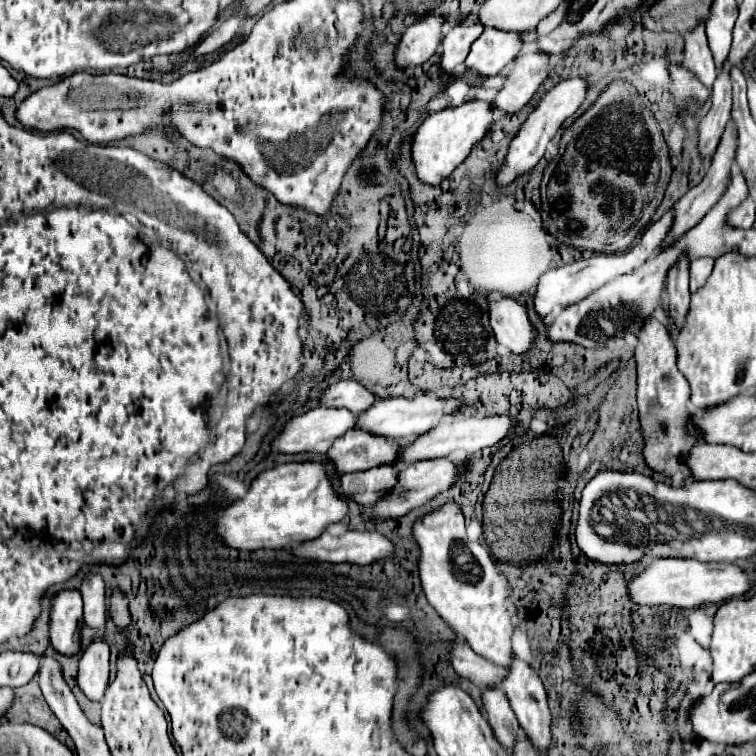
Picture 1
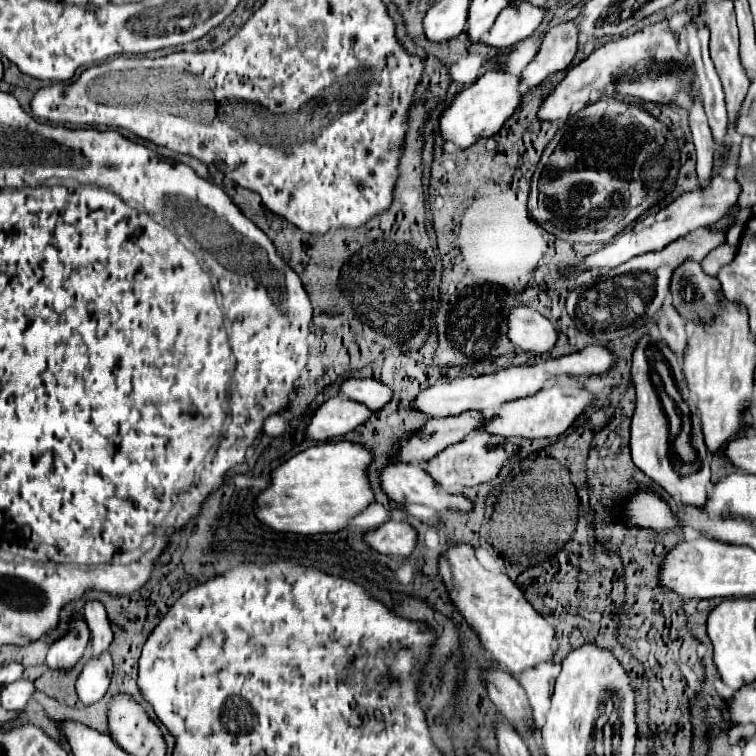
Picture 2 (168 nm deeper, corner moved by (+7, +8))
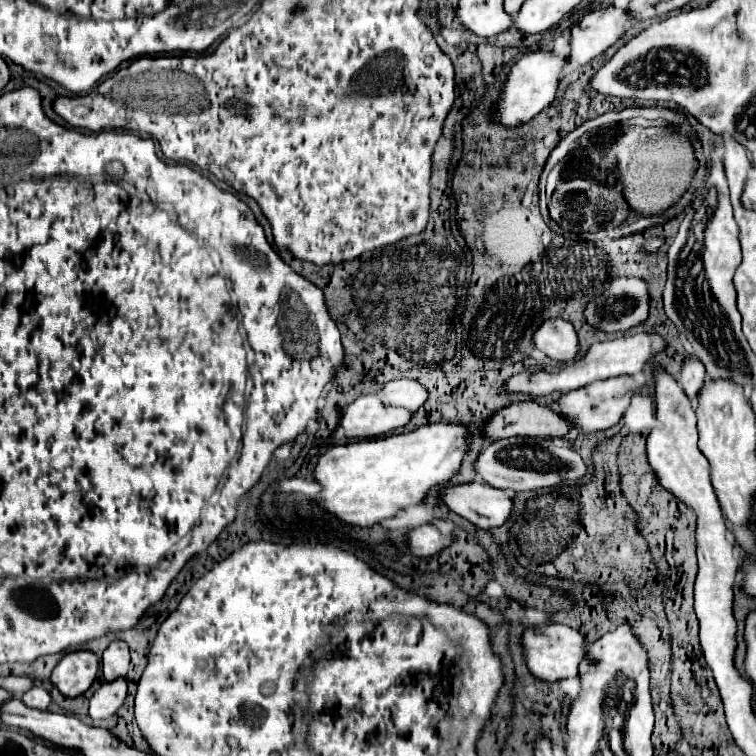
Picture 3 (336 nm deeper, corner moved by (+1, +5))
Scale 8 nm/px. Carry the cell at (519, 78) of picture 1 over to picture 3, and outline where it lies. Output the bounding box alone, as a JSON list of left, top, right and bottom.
[571,7,633,65]

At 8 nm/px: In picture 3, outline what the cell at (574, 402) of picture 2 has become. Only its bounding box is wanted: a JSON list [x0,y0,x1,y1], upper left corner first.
[557,377,641,433]

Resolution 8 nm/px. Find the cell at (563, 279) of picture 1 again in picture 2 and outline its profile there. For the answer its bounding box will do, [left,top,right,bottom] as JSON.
[571,176,739,276]

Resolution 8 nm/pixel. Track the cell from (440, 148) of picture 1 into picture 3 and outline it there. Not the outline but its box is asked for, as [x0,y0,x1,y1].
[493,51,567,127]

